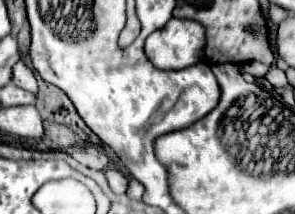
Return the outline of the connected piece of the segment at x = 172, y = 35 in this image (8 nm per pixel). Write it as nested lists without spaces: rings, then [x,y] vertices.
[[[171,18],[145,42],[145,54],[157,68],[183,70],[205,58],[205,28],[195,20]]]

